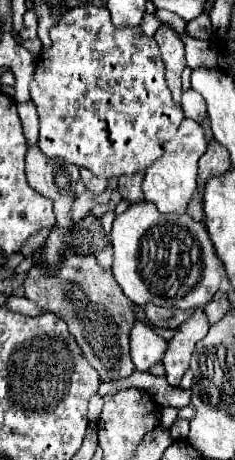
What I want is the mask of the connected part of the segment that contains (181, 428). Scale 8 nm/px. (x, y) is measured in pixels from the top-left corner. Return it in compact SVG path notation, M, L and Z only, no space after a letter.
M178 418L171 426L171 434L173 439L186 439L189 433L189 421L187 419Z

